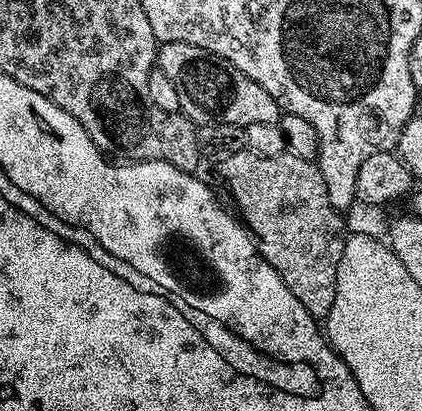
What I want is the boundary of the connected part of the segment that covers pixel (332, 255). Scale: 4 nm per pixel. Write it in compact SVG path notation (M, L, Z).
M245 148L221 158L222 177L230 188L233 208L243 225L250 230L258 242L258 252L284 279L288 291L304 303L304 307L315 317L324 319L336 299L336 271L340 255L344 255L348 230L342 222L343 214L332 207L328 199L328 187L324 175L320 175L317 164L308 159L300 159L287 151L284 155L265 157Z

